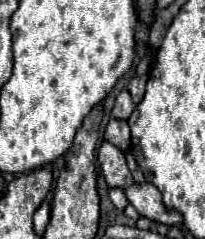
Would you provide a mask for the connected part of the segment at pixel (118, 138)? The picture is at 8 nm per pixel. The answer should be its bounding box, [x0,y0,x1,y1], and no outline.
[104,119,130,151]

